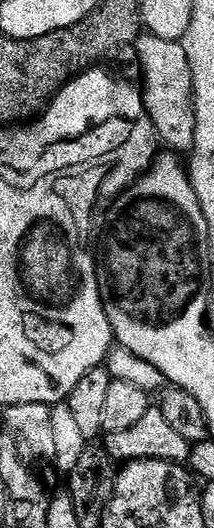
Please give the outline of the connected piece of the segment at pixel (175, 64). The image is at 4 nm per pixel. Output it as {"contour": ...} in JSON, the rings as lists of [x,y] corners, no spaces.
{"contour":[[[140,34],[137,63],[143,66],[143,103],[155,126],[162,146],[175,153],[189,153],[195,147],[195,82],[189,65],[186,46],[177,40]]]}

